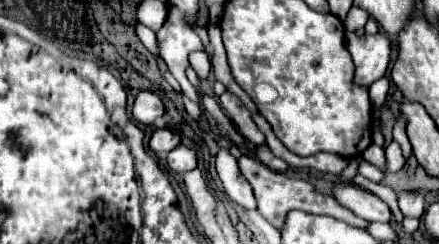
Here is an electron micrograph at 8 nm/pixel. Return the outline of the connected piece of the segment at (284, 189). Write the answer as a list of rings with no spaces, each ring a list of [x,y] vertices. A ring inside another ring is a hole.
[[[242,156],[240,160],[240,170],[242,170],[242,176],[252,184],[252,190],[254,190],[254,196],[256,196],[256,202],[258,202],[258,212],[274,226],[274,228],[282,228],[284,226],[284,220],[288,216],[290,210],[304,210],[308,214],[324,214],[324,216],[332,216],[332,218],[338,218],[350,226],[356,226],[356,228],[366,228],[368,222],[364,218],[358,218],[352,210],[344,208],[334,196],[330,194],[322,194],[318,192],[310,182],[306,180],[298,180],[298,178],[290,178],[286,174],[280,174],[280,172],[274,172],[270,170],[268,166],[264,166],[262,162],[258,162],[256,158],[248,158],[248,156]]]

